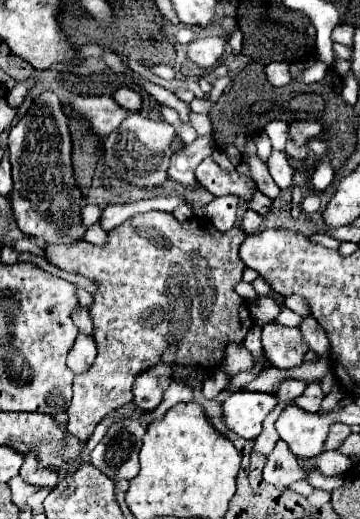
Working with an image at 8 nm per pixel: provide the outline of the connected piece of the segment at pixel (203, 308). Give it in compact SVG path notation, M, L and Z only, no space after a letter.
M150 211L112 229L104 247L86 241L76 241L70 247L62 243L46 247L46 255L56 267L98 281L98 293L90 307L90 317L96 325L94 341L98 355L88 373L76 375L74 379L74 397L68 407L70 419L66 425L74 437L80 441L88 439L108 413L132 401L132 385L138 371L146 371L158 363L172 363L172 357L178 367L220 367L226 347L244 341L246 333L254 327L248 301L234 291L246 267L238 255L244 239L246 233L238 233L238 237L218 237L214 233L182 231L182 223L170 213Z

